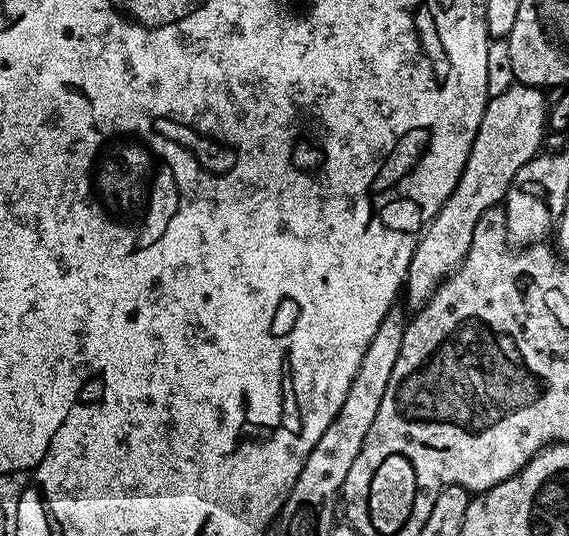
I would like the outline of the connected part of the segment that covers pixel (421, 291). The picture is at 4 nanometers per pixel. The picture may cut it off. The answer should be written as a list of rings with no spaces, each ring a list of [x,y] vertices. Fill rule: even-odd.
[[[516,82],[504,90],[504,94],[487,99],[468,162],[461,165],[462,173],[454,189],[443,199],[438,213],[427,224],[412,254],[404,281],[404,300],[406,296],[411,309],[421,308],[439,284],[457,271],[472,246],[472,230],[476,230],[480,214],[489,208],[499,207],[505,201],[508,186],[512,178],[516,178],[516,170],[539,154],[543,147],[542,131],[546,132],[548,128],[548,107],[542,96],[545,96],[543,89],[529,88],[526,84]]]

